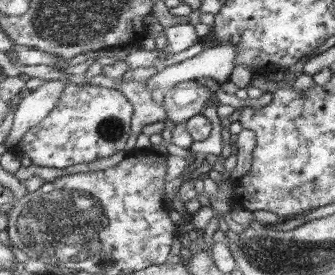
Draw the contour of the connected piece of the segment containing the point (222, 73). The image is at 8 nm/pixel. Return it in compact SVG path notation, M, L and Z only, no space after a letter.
M207 44L197 56L179 62L159 71L146 81L147 89L152 92L160 89L165 92L175 85L186 81L199 81L200 78L211 78L219 84L230 79L234 69L237 52L231 44Z

